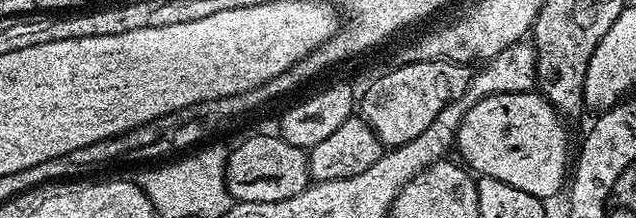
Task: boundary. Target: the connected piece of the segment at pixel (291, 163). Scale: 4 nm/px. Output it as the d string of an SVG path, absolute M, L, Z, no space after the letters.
M278 134L253 135L231 149L226 163L228 194L243 202L280 202L293 198L311 183L306 150L294 147Z

